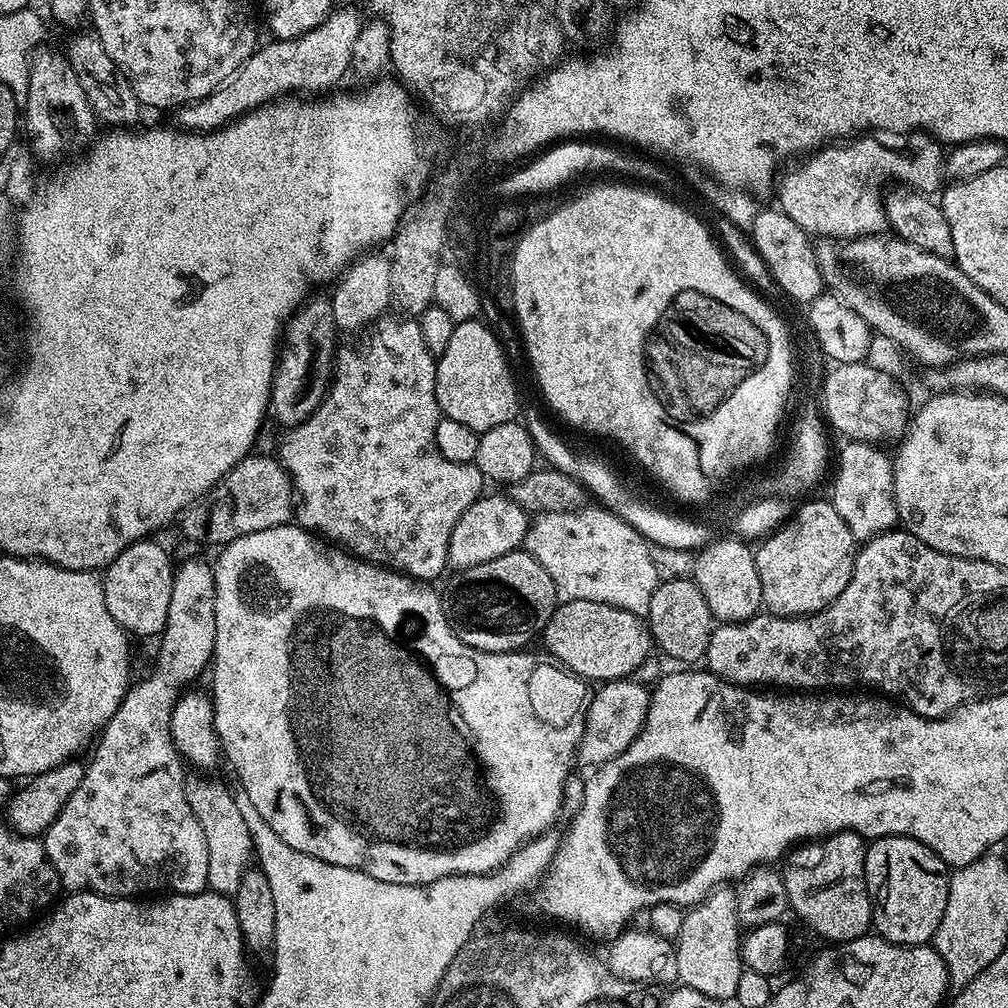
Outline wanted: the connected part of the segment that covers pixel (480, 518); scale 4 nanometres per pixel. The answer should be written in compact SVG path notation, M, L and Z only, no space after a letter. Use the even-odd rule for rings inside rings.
M481 495L479 500L475 500L466 510L466 514L462 514L458 522L454 522L454 530L450 530L448 562L453 569L473 568L482 562L502 558L523 545L530 523L529 513L508 499L507 495L488 495Z

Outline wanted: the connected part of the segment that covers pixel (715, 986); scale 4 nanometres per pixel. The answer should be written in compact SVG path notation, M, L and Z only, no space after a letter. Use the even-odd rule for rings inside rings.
M721 886L699 904L685 911L680 935L676 937L679 983L686 988L698 990L721 1002L731 1001L742 971L740 942L742 925L736 913L736 893L731 887Z

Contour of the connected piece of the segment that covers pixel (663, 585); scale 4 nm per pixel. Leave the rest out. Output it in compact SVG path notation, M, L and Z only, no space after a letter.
M660 580L654 594L650 594L646 623L655 647L659 651L661 648L670 659L677 660L680 663L677 665L692 666L695 660L703 661L707 657L714 617L695 580Z

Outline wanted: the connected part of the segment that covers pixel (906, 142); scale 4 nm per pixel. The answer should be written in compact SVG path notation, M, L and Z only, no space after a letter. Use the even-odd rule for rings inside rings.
M873 131L871 134L860 134L843 142L833 142L809 155L805 164L797 166L793 172L784 176L784 185L780 188L779 207L804 232L812 238L829 240L855 240L857 236L878 236L888 228L888 219L884 213L884 201L880 183L883 180L901 180L901 185L925 194L936 194L941 191L944 175L945 153L940 152L941 145L926 132Z

